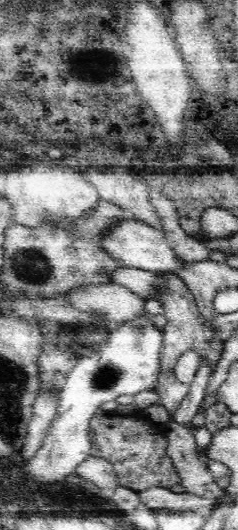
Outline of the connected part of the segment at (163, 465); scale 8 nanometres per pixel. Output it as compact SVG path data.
M131 407L112 414L99 412L93 415L89 423L94 437L90 455L110 460L119 485L136 492L151 487L181 485L181 477L167 454L166 426L148 421L143 413L144 410Z

